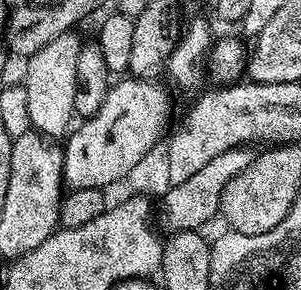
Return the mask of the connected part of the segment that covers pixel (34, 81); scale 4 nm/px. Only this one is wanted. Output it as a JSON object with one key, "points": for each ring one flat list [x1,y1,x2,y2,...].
{"points":[[77,33,60,35,55,37,55,41,43,45,39,53,28,56,24,60,23,86,27,93,27,117,30,128,38,135,57,137,53,135,62,134,61,136,64,136,70,130,69,122,74,122,75,61,79,61,82,42,82,36,77,36]]}

